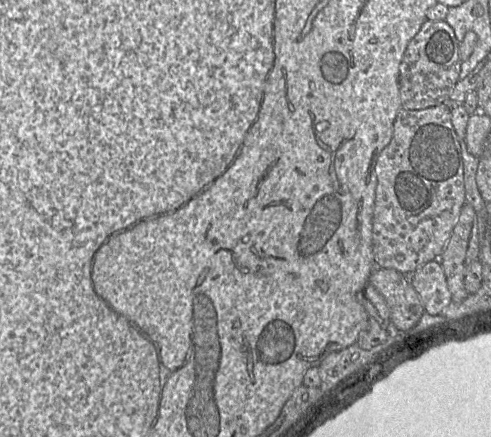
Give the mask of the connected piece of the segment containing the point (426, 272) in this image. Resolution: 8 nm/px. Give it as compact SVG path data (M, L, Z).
M439 260L424 264L409 279L419 295L425 313L433 316L440 315L452 302L445 274Z

